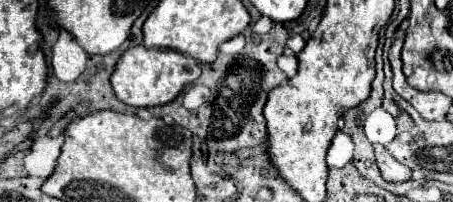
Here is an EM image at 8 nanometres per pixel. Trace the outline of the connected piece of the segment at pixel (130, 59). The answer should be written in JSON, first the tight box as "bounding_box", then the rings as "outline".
{"bounding_box":[111,45,201,107],"outline":[[[143,45],[127,49],[111,75],[111,85],[119,101],[131,107],[157,107],[171,103],[187,85],[201,75],[201,67],[193,57],[167,49],[147,49]]]}

